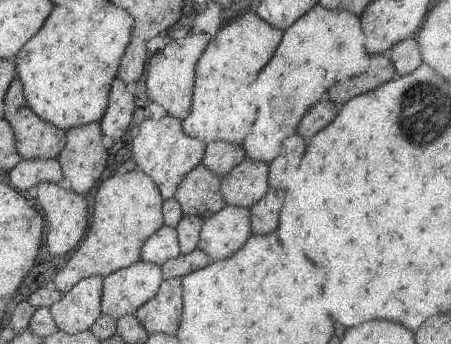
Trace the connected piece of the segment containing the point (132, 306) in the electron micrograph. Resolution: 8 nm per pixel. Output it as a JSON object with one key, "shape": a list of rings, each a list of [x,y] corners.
{"shape":[[[141,260],[110,273],[102,283],[101,314],[113,319],[133,314],[156,295],[162,281],[161,267]]]}

